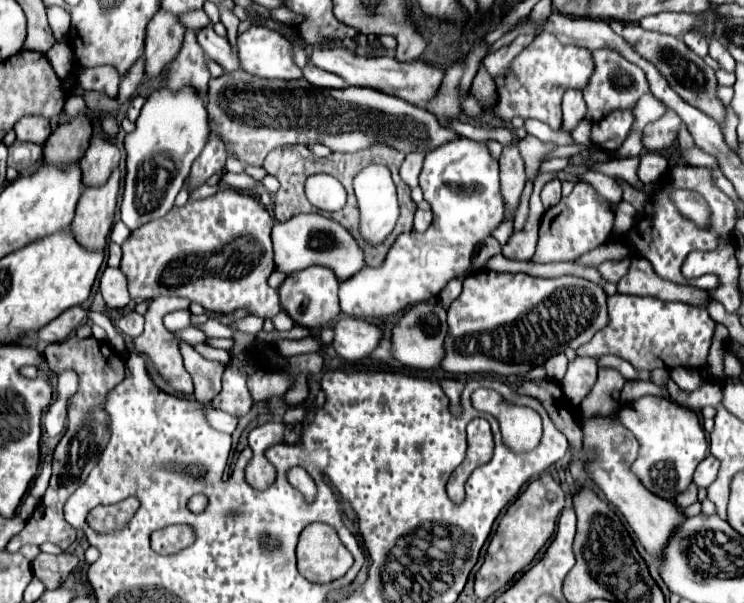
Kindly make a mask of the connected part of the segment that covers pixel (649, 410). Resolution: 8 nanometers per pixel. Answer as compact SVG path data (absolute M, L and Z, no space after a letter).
M640 397L638 401L620 409L620 421L628 427L640 443L640 455L632 465L632 473L640 477L646 489L654 495L674 501L684 491L694 475L698 463L706 457L708 441L700 417L688 407L680 407L664 397Z

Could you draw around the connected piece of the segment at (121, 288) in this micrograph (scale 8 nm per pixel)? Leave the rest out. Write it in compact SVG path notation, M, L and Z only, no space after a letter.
M112 267L104 269L100 277L100 293L110 309L124 309L130 303L126 277L122 275L120 269L112 269Z

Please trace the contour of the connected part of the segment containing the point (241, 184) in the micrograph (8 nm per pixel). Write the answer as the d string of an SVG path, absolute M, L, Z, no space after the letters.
M224 173L224 175L220 177L220 181L226 183L226 185L230 185L230 187L234 187L234 189L242 189L242 191L248 191L248 189L252 189L252 187L256 185L256 181L254 181L252 177L248 177L246 173L242 173L242 175Z

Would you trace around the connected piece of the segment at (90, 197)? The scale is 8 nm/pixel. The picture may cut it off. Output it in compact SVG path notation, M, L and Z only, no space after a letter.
M114 169L102 187L86 187L78 201L70 231L76 235L76 241L90 251L102 251L106 245L108 233L114 223L118 189L120 169Z

